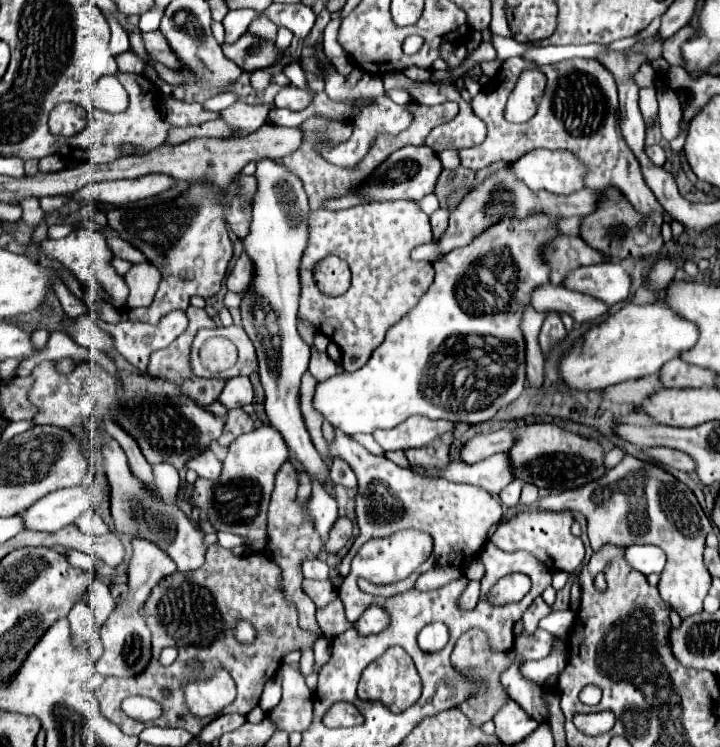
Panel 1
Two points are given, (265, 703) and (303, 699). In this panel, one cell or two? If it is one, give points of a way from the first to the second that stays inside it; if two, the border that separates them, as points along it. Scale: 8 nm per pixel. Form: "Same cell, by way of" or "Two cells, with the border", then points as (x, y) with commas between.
Two cells, with the border (267, 714), (281, 701), (283, 686), (281, 676), (278, 675)

